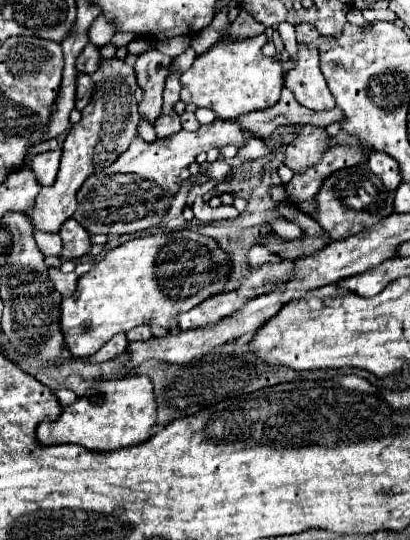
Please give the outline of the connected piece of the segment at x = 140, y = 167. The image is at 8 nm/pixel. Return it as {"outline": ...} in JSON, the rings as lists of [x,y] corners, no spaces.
{"outline":[[[213,120],[211,124],[201,126],[197,132],[179,130],[177,134],[157,142],[145,142],[141,136],[137,136],[125,154],[121,154],[109,168],[99,174],[91,174],[85,180],[77,192],[77,210],[73,218],[89,234],[135,234],[155,228],[165,218],[175,194],[181,188],[183,180],[179,178],[179,172],[193,164],[199,152],[223,148],[227,144],[241,146],[251,136],[253,134],[241,130],[233,120]]]}

